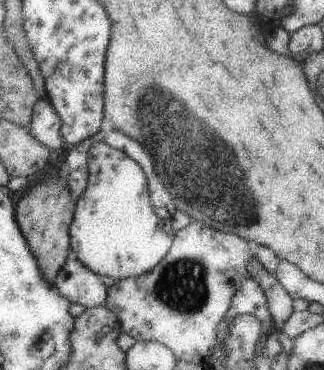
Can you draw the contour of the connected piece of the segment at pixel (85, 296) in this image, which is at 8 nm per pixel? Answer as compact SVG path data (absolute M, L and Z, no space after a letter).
M71 257L62 268L55 287L72 303L80 304L86 309L107 306L109 300L109 288L104 284L102 276L95 274L75 257Z

